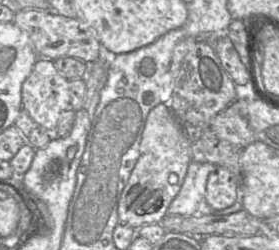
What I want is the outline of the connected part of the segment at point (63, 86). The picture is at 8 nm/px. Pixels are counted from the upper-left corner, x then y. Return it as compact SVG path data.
M38 56L22 85L22 108L36 124L54 133L62 113L70 108L70 90L69 80L58 71L53 60Z

